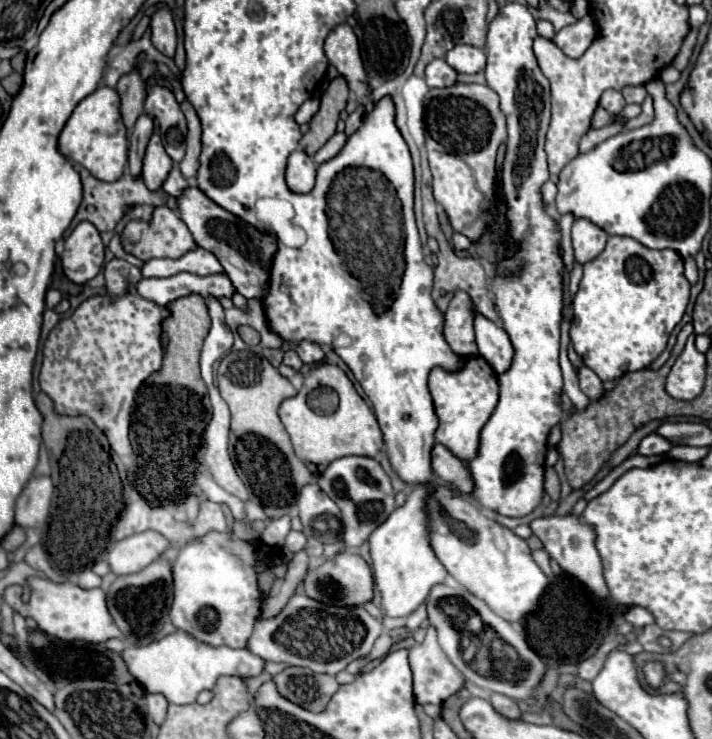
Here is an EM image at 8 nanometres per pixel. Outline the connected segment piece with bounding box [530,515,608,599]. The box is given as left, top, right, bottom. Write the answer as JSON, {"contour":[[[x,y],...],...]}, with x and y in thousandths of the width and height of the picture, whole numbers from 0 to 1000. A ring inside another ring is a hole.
{"contour":[[[795,697],[795,700],[758,700],[758,702],[750,702],[744,708],[744,716],[764,735],[764,743],[772,748],[772,754],[781,756],[784,765],[798,778],[812,783],[837,811],[851,811],[854,808],[854,794],[851,794],[848,781],[846,781],[843,751],[840,751],[840,746],[834,740],[831,713],[826,713],[823,708],[817,708],[806,697]]]}

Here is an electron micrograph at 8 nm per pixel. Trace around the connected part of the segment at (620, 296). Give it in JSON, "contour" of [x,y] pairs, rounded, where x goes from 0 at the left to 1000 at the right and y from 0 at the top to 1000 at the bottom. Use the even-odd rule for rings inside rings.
{"contour":[[[857,321],[851,337],[834,353],[820,359],[820,375],[803,407],[806,429],[801,437],[801,461],[820,494],[829,497],[846,516],[868,513],[882,502],[910,497],[935,472],[938,456],[949,437],[955,437],[966,405],[969,383],[961,375],[958,348],[949,345],[949,340],[919,340],[893,329],[893,323]]]}

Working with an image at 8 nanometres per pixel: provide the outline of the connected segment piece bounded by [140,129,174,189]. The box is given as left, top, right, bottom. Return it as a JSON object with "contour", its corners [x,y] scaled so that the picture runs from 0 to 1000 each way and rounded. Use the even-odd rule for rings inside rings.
{"contour":[[[216,175],[205,207],[202,207],[202,218],[199,218],[199,245],[211,253],[211,256],[225,256],[228,245],[233,242],[233,237],[242,229],[242,215],[233,210],[228,191],[225,191],[225,177]]]}

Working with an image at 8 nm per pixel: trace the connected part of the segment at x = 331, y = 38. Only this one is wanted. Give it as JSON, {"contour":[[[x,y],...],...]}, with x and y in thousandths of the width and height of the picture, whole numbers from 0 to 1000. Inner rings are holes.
{"contour":[[[480,31],[466,39],[466,45],[458,50],[455,72],[461,83],[475,93],[478,101],[489,107],[492,123],[500,126],[503,137],[511,139],[517,129],[517,115],[511,112],[514,99],[508,91],[506,69],[503,69],[503,53],[492,34]]]}

